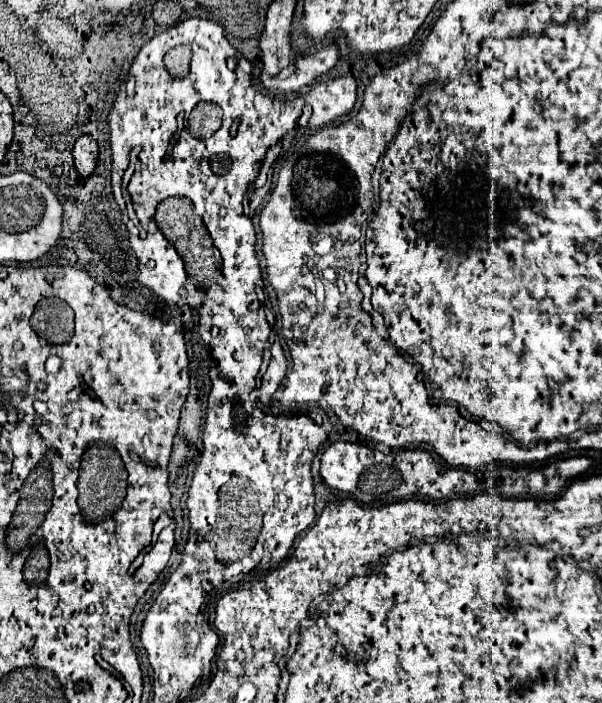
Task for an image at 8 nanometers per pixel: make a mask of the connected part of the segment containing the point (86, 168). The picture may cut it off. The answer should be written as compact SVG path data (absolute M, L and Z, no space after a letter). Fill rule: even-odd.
M84 134L74 142L72 148L72 156L74 156L74 166L78 170L80 176L90 176L92 170L96 168L96 160L98 160L98 144L92 136Z

